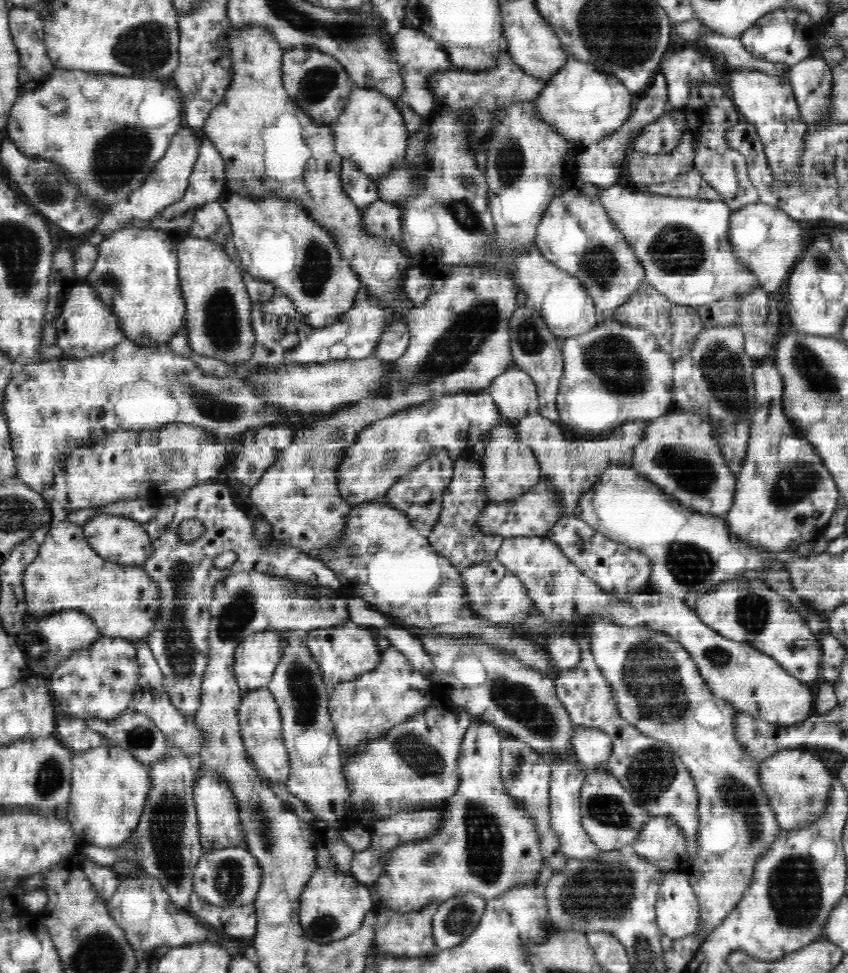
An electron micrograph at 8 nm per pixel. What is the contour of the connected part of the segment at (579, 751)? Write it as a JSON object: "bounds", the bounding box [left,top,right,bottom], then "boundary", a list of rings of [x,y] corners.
{"bounds":[571,725,612,769],"boundary":[[[576,725],[572,730],[571,753],[588,769],[605,768],[612,754],[611,738],[597,728]]]}

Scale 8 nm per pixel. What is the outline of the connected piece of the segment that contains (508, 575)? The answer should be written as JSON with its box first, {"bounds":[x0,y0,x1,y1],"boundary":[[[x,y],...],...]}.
{"bounds":[458,558,532,625],"boundary":[[[497,558],[490,562],[466,565],[458,571],[461,584],[463,584],[465,600],[469,604],[469,610],[472,610],[472,614],[476,615],[476,618],[502,625],[508,620],[520,621],[529,613],[532,599],[528,595],[524,583]]]}

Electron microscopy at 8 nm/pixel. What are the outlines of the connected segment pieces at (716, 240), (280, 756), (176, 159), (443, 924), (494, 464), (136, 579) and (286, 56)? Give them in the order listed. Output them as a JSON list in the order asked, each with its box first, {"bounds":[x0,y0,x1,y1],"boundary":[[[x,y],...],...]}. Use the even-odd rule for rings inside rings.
[{"bounds":[602,182,760,307],"boundary":[[[616,182],[602,187],[602,203],[610,219],[618,225],[619,231],[635,249],[635,255],[645,270],[645,282],[650,283],[674,304],[700,307],[720,299],[748,295],[760,288],[754,271],[744,261],[740,261],[740,256],[731,244],[729,230],[733,210],[724,200],[662,196],[647,193],[641,188],[627,188]]]},{"bounds":[237,685,289,786],"boundary":[[[267,685],[260,688],[248,689],[241,694],[239,705],[237,706],[237,722],[240,725],[240,736],[244,743],[247,755],[255,768],[261,772],[269,782],[277,782],[282,786],[287,786],[289,776],[289,754],[283,743],[281,731],[281,714],[278,703]]]},{"bounds":[98,128,200,238],"boundary":[[[182,128],[178,134],[174,134],[172,140],[169,141],[169,148],[166,150],[165,156],[158,160],[152,174],[146,178],[146,182],[140,188],[136,188],[133,193],[129,193],[128,198],[124,198],[124,200],[111,206],[106,214],[100,218],[98,227],[102,236],[106,238],[117,229],[126,228],[127,226],[124,224],[128,224],[128,220],[134,218],[149,221],[157,214],[160,215],[160,212],[165,210],[167,206],[180,200],[187,191],[200,148],[200,142],[190,128]]]},{"bounds":[433,895,487,950],"boundary":[[[458,895],[439,904],[433,916],[433,937],[438,950],[462,944],[477,928],[487,900],[479,895]]]},{"bounds":[481,424,541,502],"boundary":[[[510,424],[497,425],[490,431],[490,441],[483,448],[481,467],[486,502],[508,502],[528,492],[541,480],[537,458],[532,449],[519,443],[516,434],[511,433]]]},{"bounds":[23,521,158,642],"boundary":[[[60,521],[55,523],[45,534],[38,556],[26,567],[23,574],[25,587],[25,603],[27,616],[33,622],[39,622],[46,614],[54,615],[61,610],[72,609],[86,612],[92,617],[103,637],[122,638],[134,642],[152,634],[158,616],[158,587],[150,580],[146,568],[142,565],[120,564],[116,561],[104,560],[94,548],[88,544],[83,527],[74,523]]]},{"bounds":[283,45,355,125],"boundary":[[[304,45],[293,47],[283,54],[283,83],[283,87],[287,89],[287,95],[294,101],[294,104],[302,108],[314,122],[326,125],[338,120],[344,110],[344,105],[347,103],[348,95],[355,87],[351,76],[336,57],[315,47]]]}]

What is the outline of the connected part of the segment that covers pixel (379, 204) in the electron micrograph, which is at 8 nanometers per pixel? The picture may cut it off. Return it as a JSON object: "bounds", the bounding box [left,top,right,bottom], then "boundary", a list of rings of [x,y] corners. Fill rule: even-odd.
{"bounds":[362,199,403,236],"boundary":[[[378,199],[376,202],[362,208],[362,225],[368,233],[374,235],[398,236],[403,223],[403,211],[394,201]]]}

